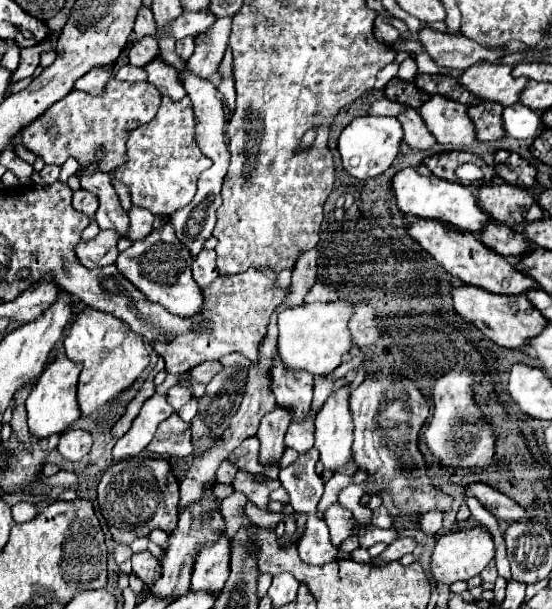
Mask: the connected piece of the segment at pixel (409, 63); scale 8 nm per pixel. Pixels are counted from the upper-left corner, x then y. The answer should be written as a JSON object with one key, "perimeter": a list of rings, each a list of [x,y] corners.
{"perimeter":[[[405,59],[405,61],[399,65],[399,73],[397,73],[397,77],[403,79],[403,81],[413,81],[415,75],[417,75],[415,59]]]}

